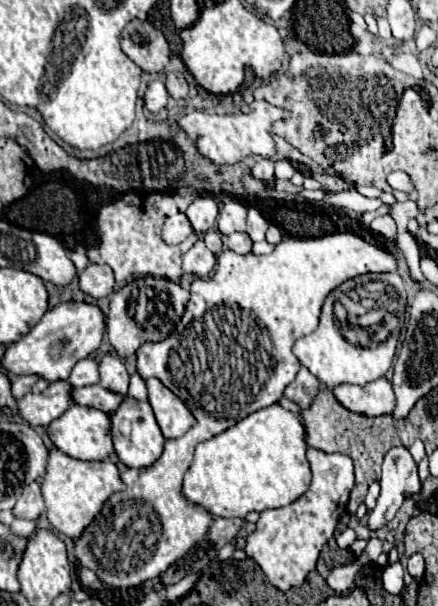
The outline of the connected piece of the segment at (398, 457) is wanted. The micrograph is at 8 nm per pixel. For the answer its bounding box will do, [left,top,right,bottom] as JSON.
[369,447,421,529]

